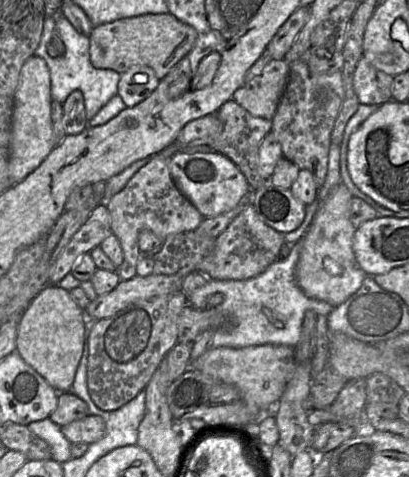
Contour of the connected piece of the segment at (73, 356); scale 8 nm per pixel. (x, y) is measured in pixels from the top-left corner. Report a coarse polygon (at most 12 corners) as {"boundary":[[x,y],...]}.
{"boundary":[[45,286],[19,317],[16,351],[59,393],[72,388],[85,318]]}

